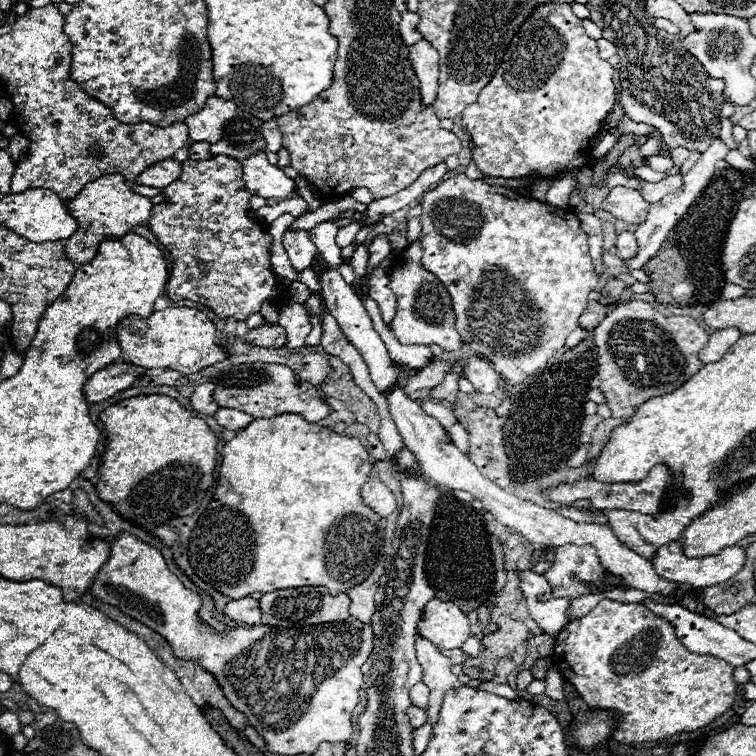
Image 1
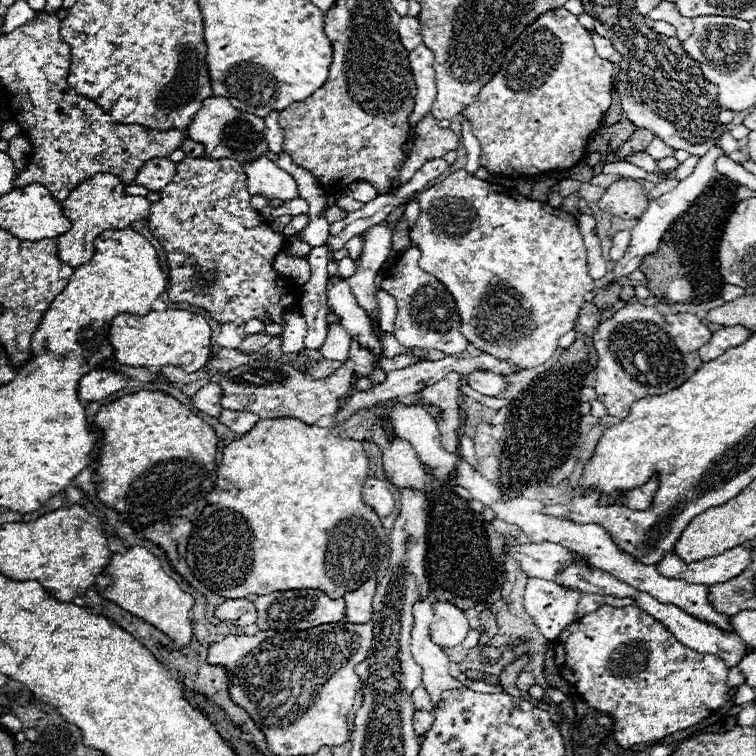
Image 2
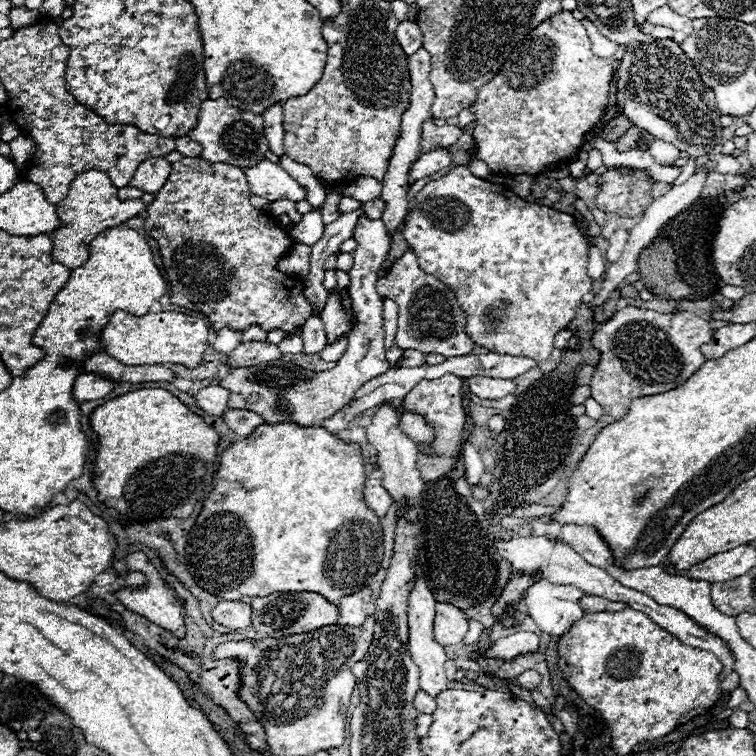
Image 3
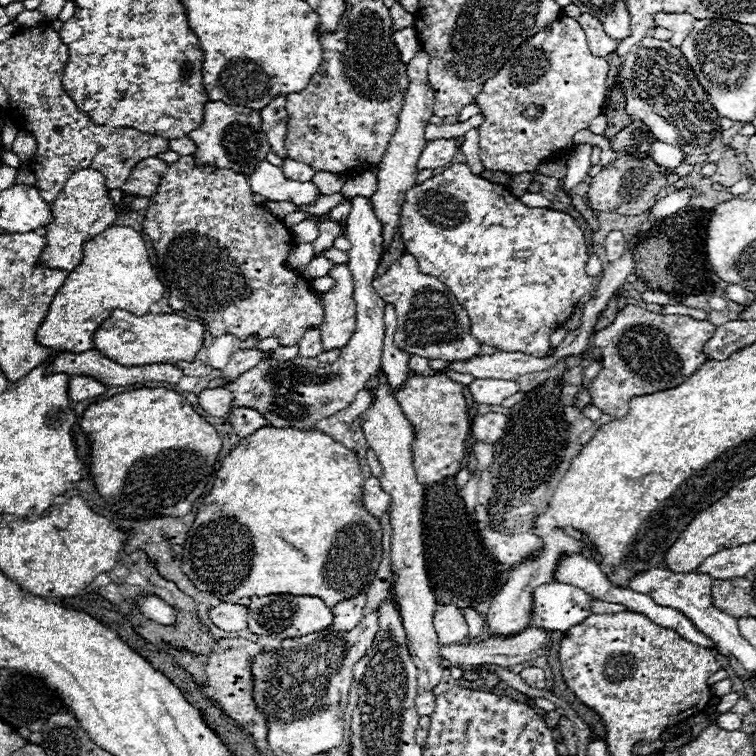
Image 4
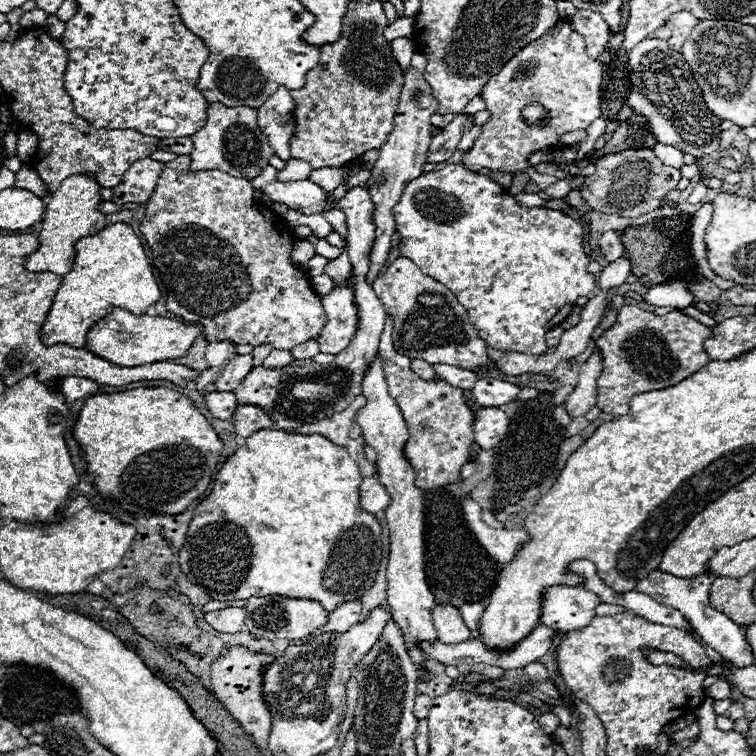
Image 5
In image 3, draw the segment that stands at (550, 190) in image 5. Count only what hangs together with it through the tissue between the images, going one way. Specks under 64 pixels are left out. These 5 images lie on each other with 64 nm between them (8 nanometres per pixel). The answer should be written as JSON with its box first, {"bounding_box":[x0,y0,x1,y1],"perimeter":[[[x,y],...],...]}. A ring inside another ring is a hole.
{"bounding_box":[568,150,588,180],"perimeter":[[[580,150],[580,152],[576,154],[576,158],[568,162],[570,178],[574,178],[574,180],[582,180],[582,176],[584,176],[584,168],[586,168],[586,160],[588,160],[588,152],[586,152],[586,150]]]}

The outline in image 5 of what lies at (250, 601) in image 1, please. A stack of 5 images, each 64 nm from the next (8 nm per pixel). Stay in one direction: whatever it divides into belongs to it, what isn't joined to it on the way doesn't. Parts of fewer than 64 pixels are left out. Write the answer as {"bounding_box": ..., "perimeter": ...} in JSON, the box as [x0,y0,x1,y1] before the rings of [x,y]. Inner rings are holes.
{"bounding_box":[204,608,246,634],"perimeter":[[[224,608],[224,610],[214,610],[204,614],[204,620],[216,632],[224,632],[224,634],[240,632],[244,628],[244,618],[246,618],[244,608]]]}

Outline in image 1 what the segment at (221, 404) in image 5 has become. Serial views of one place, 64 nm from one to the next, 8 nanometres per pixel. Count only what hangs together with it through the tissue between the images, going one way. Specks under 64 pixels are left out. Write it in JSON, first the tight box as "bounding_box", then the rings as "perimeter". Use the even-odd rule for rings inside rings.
{"bounding_box":[190,382,220,416],"perimeter":[[[210,382],[200,384],[200,386],[194,390],[194,394],[190,396],[190,402],[192,402],[194,410],[198,410],[198,412],[202,412],[202,414],[214,416],[214,414],[218,412],[218,408],[220,408],[220,406],[214,402],[214,398],[212,398],[214,390],[216,390],[216,384],[210,384]]]}

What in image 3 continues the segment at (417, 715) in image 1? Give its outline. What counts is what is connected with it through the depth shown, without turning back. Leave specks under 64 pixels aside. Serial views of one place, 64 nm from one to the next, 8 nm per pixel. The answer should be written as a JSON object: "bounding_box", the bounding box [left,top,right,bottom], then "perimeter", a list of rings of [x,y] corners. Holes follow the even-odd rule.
{"bounding_box":[416,714,432,740],"perimeter":[[[418,714],[416,716],[416,736],[418,736],[418,740],[426,738],[430,724],[432,724],[432,714]]]}

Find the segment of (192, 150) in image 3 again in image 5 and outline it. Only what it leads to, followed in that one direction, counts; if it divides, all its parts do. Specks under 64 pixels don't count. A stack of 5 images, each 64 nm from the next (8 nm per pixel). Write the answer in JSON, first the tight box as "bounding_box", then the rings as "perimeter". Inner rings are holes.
{"bounding_box":[158,138,194,154],"perimeter":[[[162,138],[158,140],[158,150],[166,150],[172,154],[190,154],[194,148],[190,138]]]}

